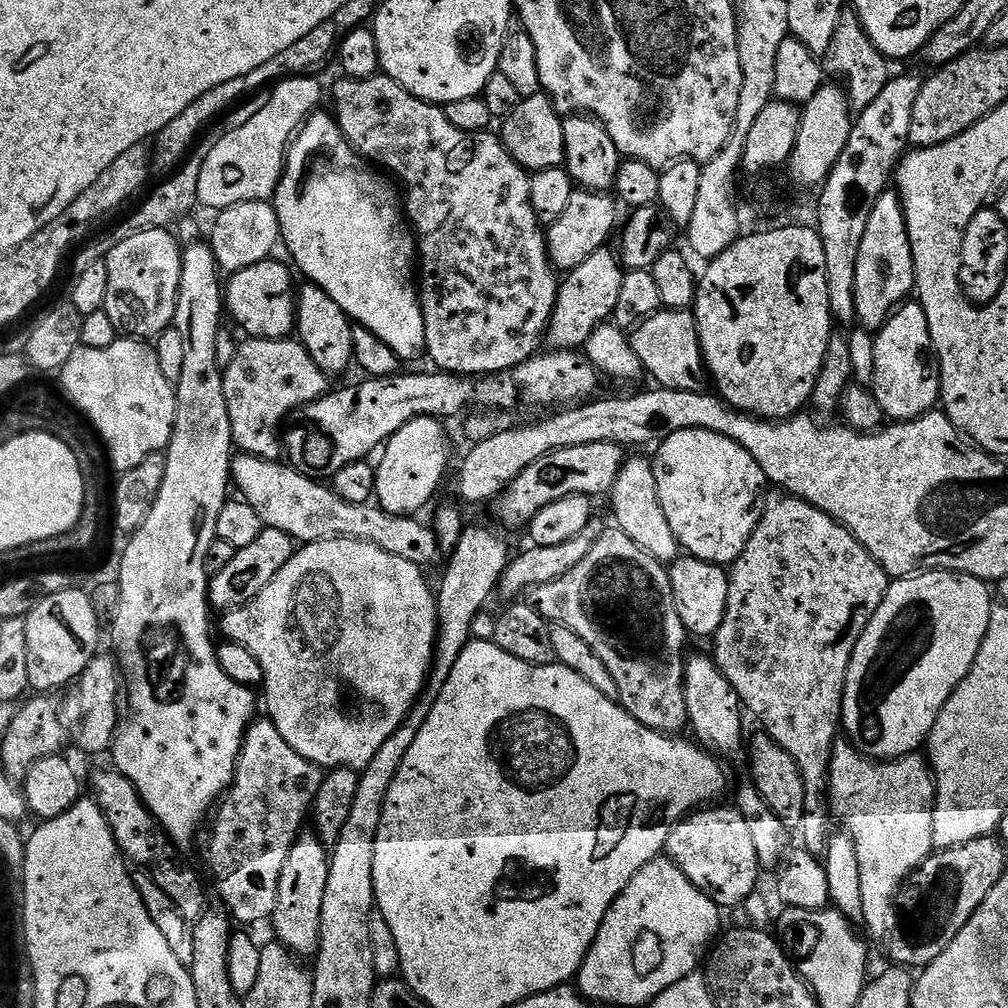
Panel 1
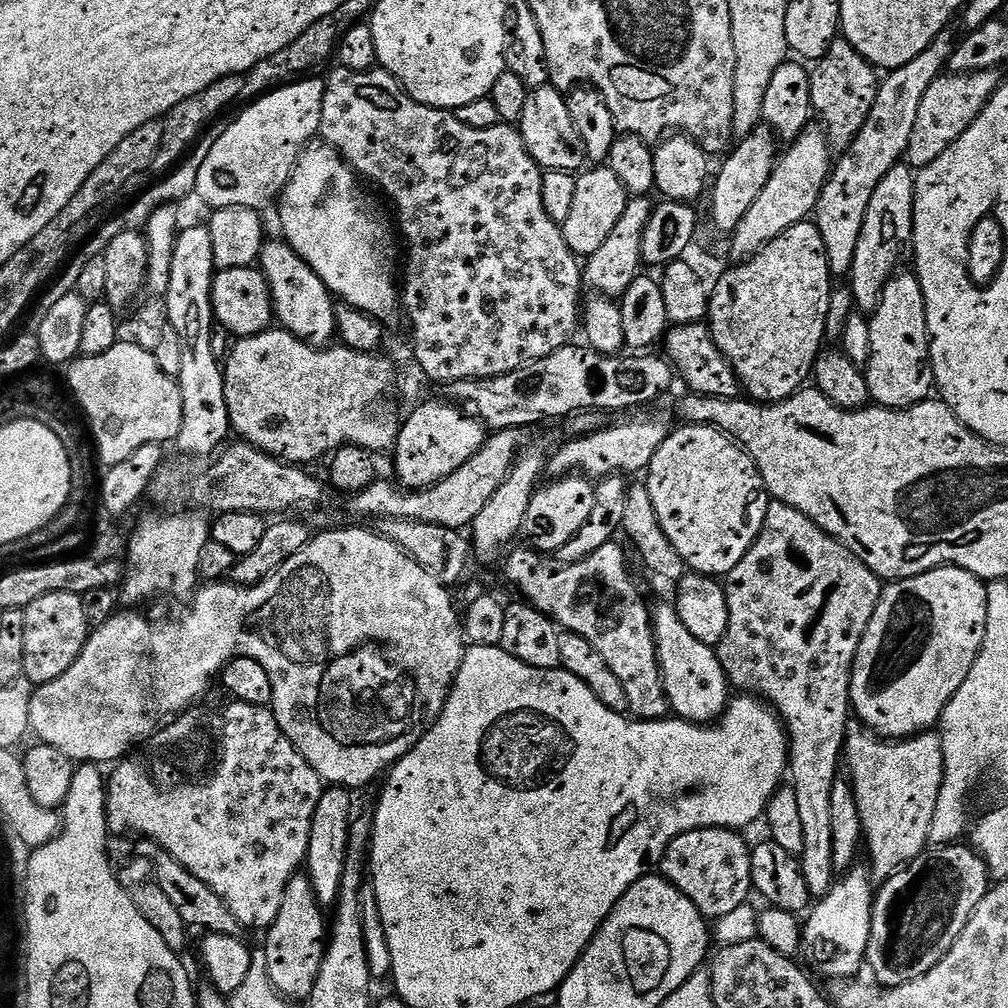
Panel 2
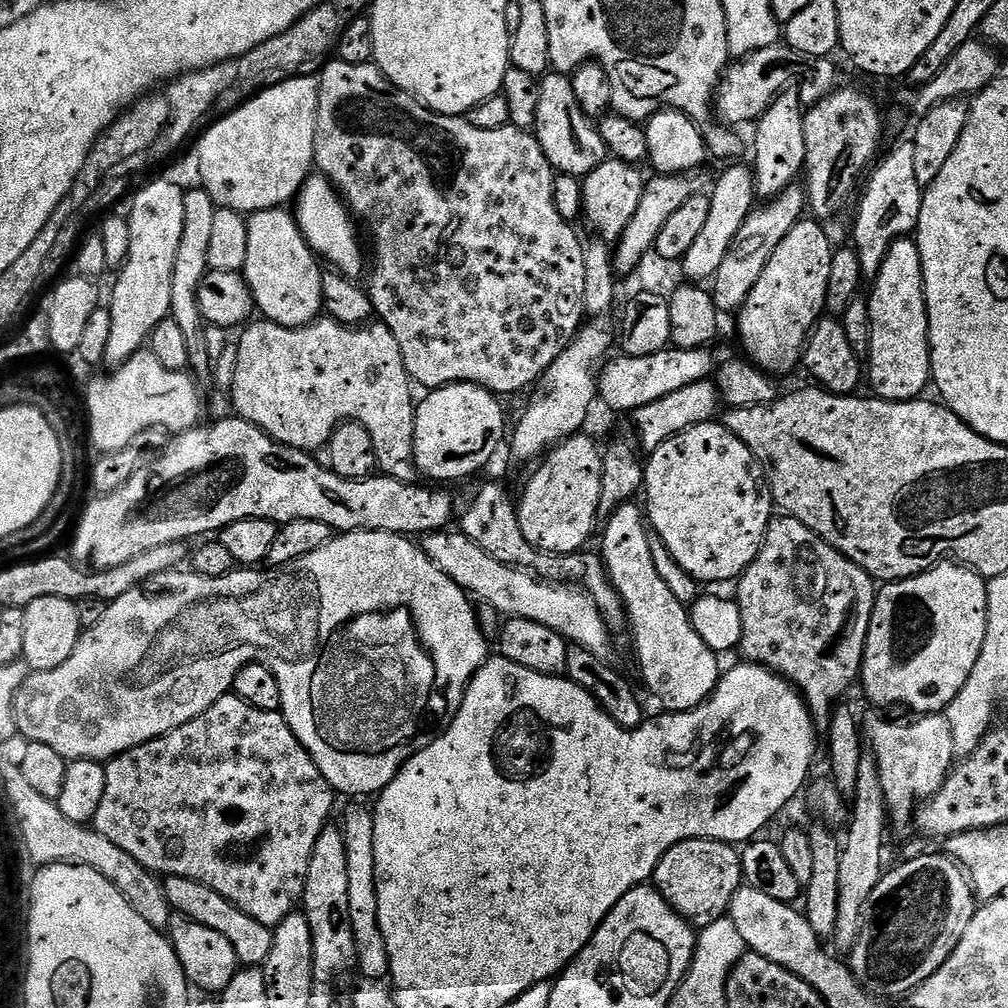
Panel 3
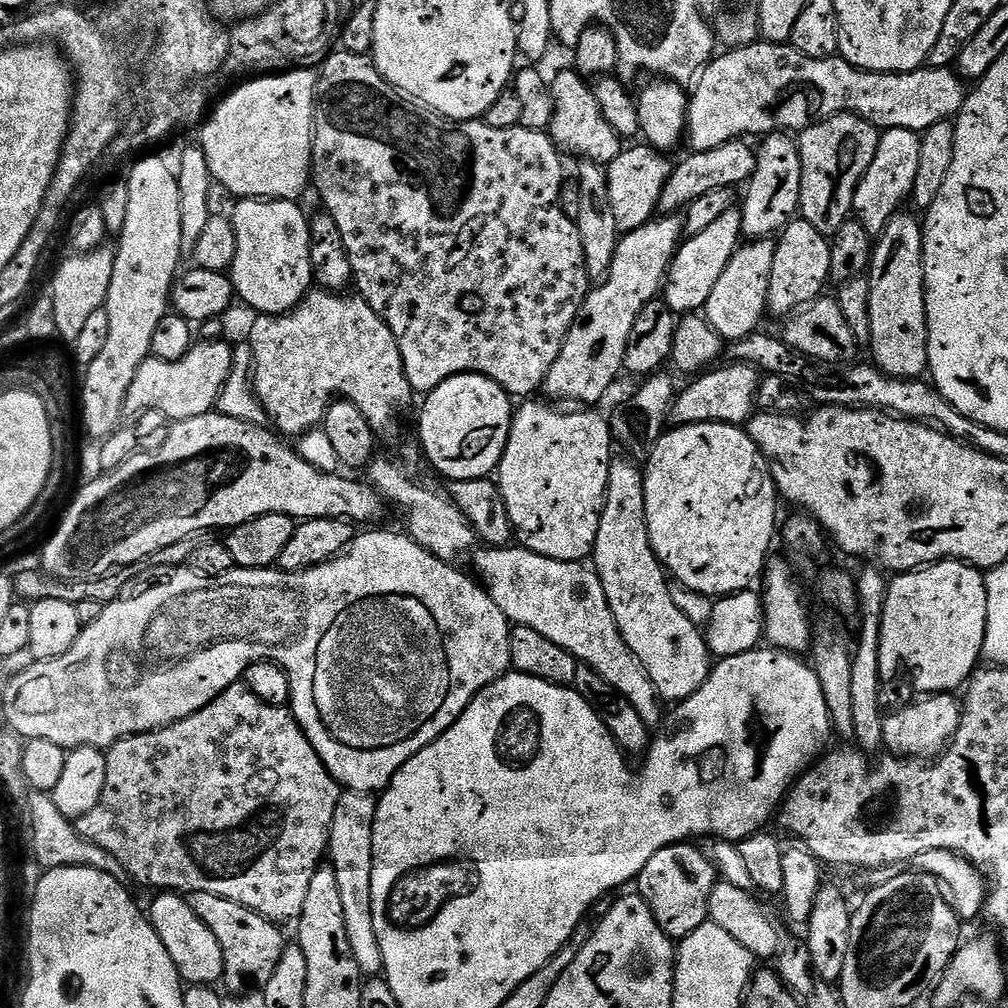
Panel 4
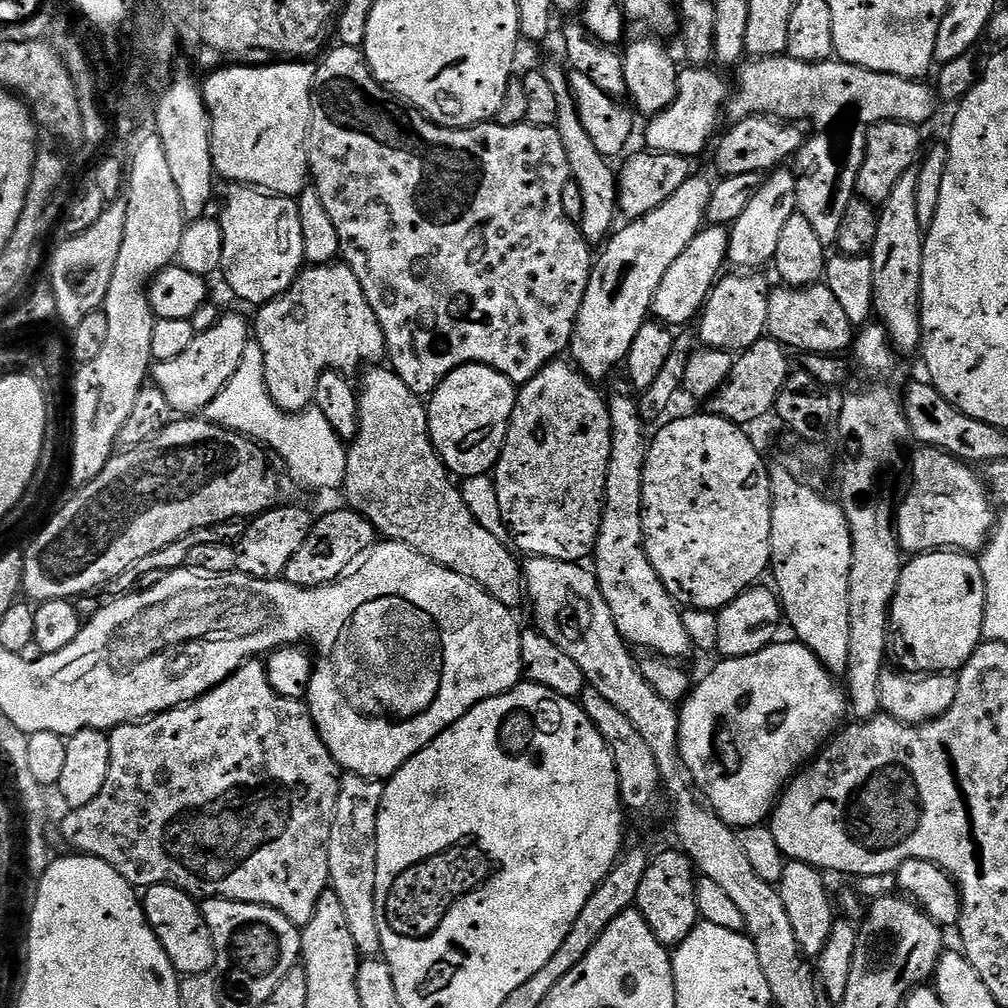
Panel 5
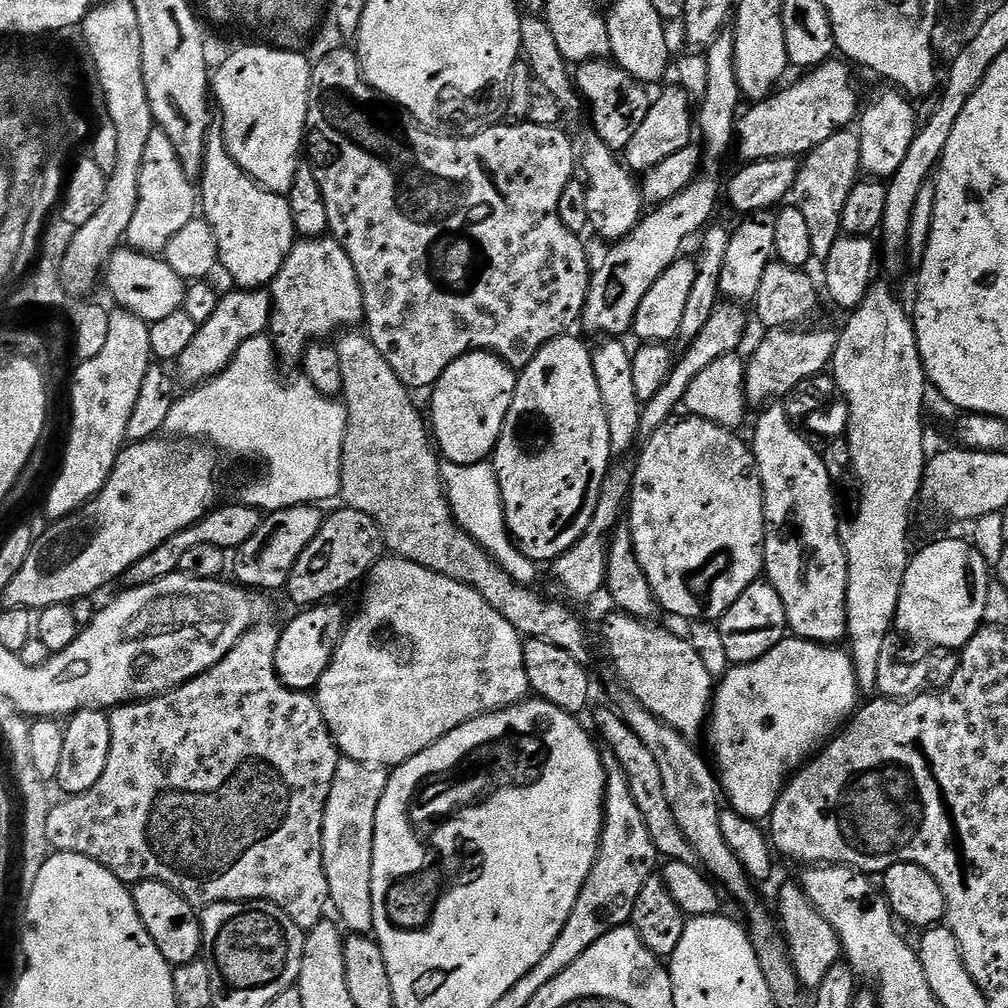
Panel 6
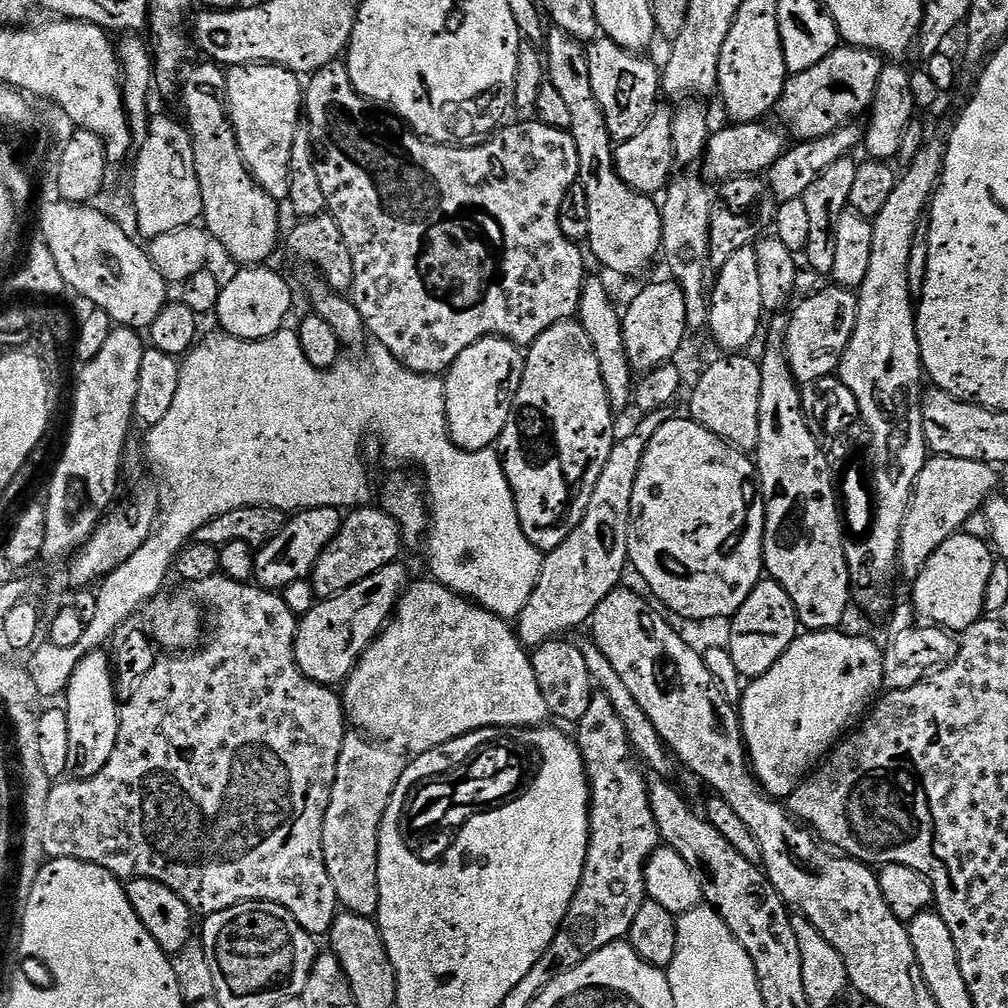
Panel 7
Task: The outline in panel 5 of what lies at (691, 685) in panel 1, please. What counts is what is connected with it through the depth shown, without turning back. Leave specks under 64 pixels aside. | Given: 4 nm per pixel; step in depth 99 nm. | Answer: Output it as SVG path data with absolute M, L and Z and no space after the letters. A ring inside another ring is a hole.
M616 392L607 397L610 414L610 462L606 470L606 490L604 491L604 513L600 516L600 529L596 535L594 553L594 571L596 581L602 590L602 598L606 598L606 606L610 606L610 614L614 614L614 626L618 626L620 637L627 640L633 649L645 648L648 654L655 654L669 662L684 662L694 649L690 642L690 634L686 634L686 626L682 626L681 609L671 594L662 586L662 578L658 578L658 570L650 562L644 549L644 531L642 530L642 478L648 457L649 437L644 437L646 422L640 416L640 406L635 395L627 396L624 392Z

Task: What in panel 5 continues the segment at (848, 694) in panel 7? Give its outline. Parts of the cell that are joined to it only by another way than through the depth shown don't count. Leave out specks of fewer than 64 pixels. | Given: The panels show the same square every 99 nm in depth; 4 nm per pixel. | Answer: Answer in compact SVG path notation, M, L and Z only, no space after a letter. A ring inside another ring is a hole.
M777 642L768 648L758 650L758 654L750 654L733 660L721 659L719 661L721 664L697 688L695 685L689 691L688 699L683 701L682 707L679 709L680 757L688 767L688 774L692 778L692 783L698 789L699 795L706 801L707 807L715 812L716 817L737 830L753 828L755 824L764 824L771 817L772 810L776 807L776 801L780 799L780 794L784 791L788 781L833 739L834 733L845 723L846 692L841 685L840 688L836 685L839 684L837 677L826 671L822 662L818 662L818 658L814 658L814 654L805 644L791 643Z

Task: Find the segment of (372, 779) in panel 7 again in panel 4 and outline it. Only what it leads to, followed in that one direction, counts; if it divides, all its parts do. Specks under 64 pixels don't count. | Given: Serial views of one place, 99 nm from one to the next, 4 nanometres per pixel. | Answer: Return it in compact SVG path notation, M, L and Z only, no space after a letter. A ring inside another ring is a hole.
M341 791L338 810L330 826L327 859L338 877L338 891L342 898L342 915L346 918L346 934L350 937L350 951L358 962L361 977L376 978L384 971L382 946L374 934L374 910L370 906L370 878L374 870L374 818L377 797L371 792Z

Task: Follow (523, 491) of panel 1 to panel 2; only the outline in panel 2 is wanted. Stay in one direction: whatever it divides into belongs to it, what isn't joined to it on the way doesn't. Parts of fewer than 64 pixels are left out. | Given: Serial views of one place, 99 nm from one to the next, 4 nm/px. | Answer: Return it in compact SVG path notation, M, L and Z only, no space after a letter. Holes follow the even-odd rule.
M660 416L632 420L629 424L612 424L609 428L601 426L587 436L569 439L569 444L562 445L557 452L555 449L548 458L547 475L552 478L563 478L579 474L585 478L599 478L629 474L628 472L647 473L658 446L666 442L673 430L674 424Z

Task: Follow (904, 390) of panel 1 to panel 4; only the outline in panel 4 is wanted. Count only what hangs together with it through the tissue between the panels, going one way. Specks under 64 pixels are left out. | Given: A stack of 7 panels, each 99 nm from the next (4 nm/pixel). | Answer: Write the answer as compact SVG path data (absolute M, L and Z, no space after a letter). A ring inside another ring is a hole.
M908 210L895 212L890 218L890 222L886 222L884 231L880 233L875 241L872 250L872 262L870 265L870 334L872 335L872 343L870 351L872 351L871 359L877 368L888 376L893 376L899 380L914 380L923 377L928 372L928 323L926 322L926 298L924 297L924 230L919 219L908 213Z

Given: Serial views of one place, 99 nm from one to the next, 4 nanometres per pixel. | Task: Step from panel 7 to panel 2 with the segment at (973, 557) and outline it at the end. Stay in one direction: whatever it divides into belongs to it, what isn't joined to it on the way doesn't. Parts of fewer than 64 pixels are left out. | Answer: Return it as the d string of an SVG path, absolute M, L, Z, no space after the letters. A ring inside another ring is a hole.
M951 566L889 583L881 591L870 626L866 626L866 634L852 663L850 708L855 719L889 740L903 740L935 729L944 707L954 698L958 686L966 682L966 674L970 674L970 666L974 666L980 653L986 634L987 593L985 581Z

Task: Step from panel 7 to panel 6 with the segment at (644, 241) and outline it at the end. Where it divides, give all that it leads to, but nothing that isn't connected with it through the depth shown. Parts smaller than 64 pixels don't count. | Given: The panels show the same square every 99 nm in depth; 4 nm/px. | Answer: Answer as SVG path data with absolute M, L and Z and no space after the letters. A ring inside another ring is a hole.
M588 130L584 136L584 145L579 145L578 168L581 173L584 171L582 180L587 185L589 225L596 226L608 242L623 240L638 227L646 212L646 202L633 173L625 167L614 149L598 138L594 130Z

